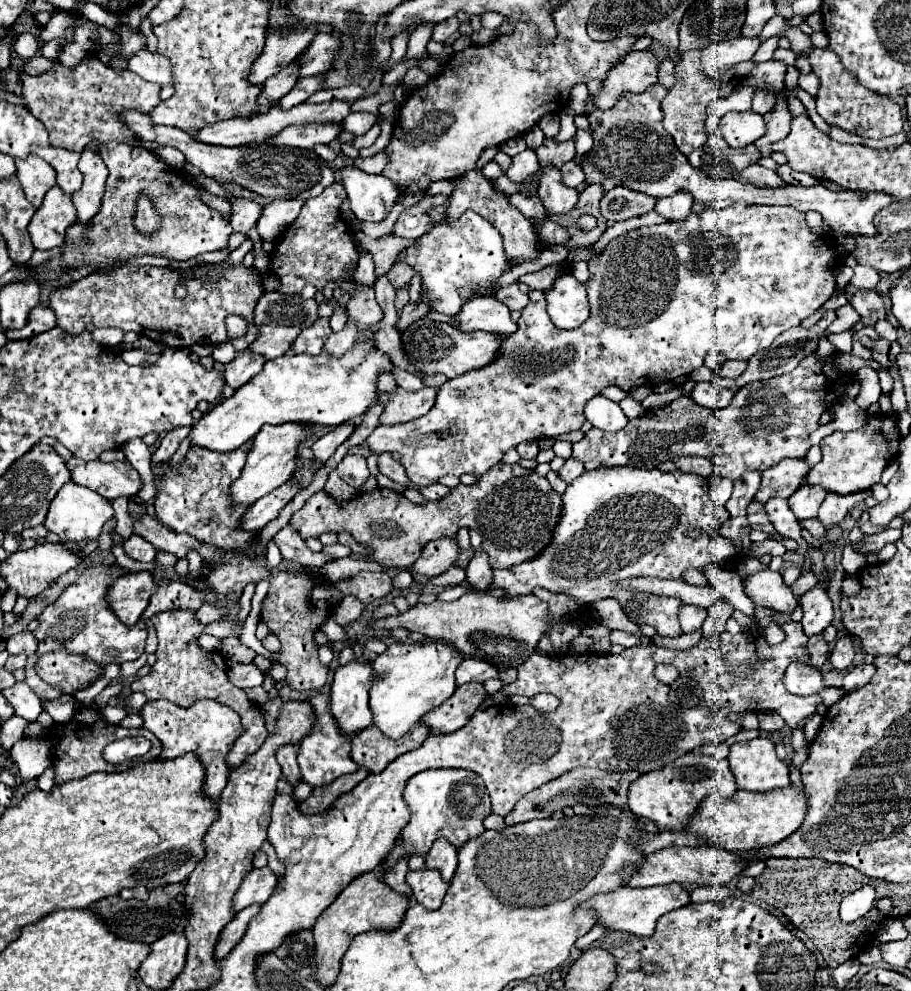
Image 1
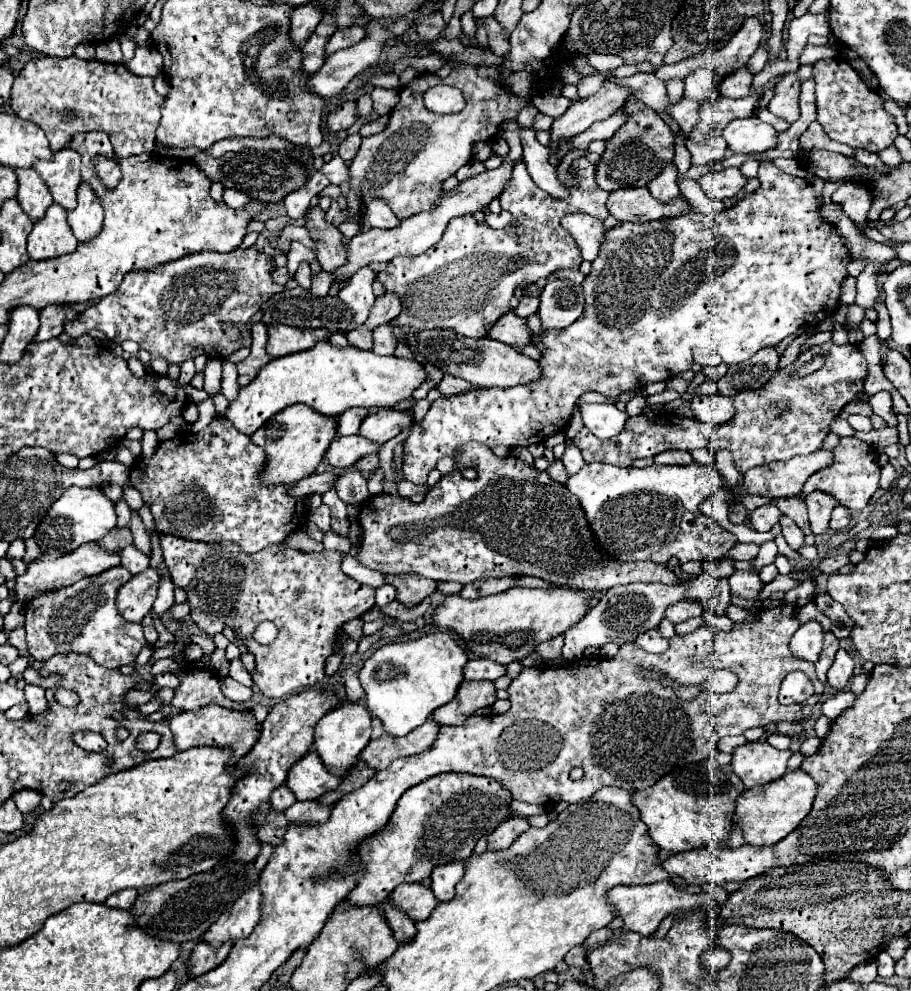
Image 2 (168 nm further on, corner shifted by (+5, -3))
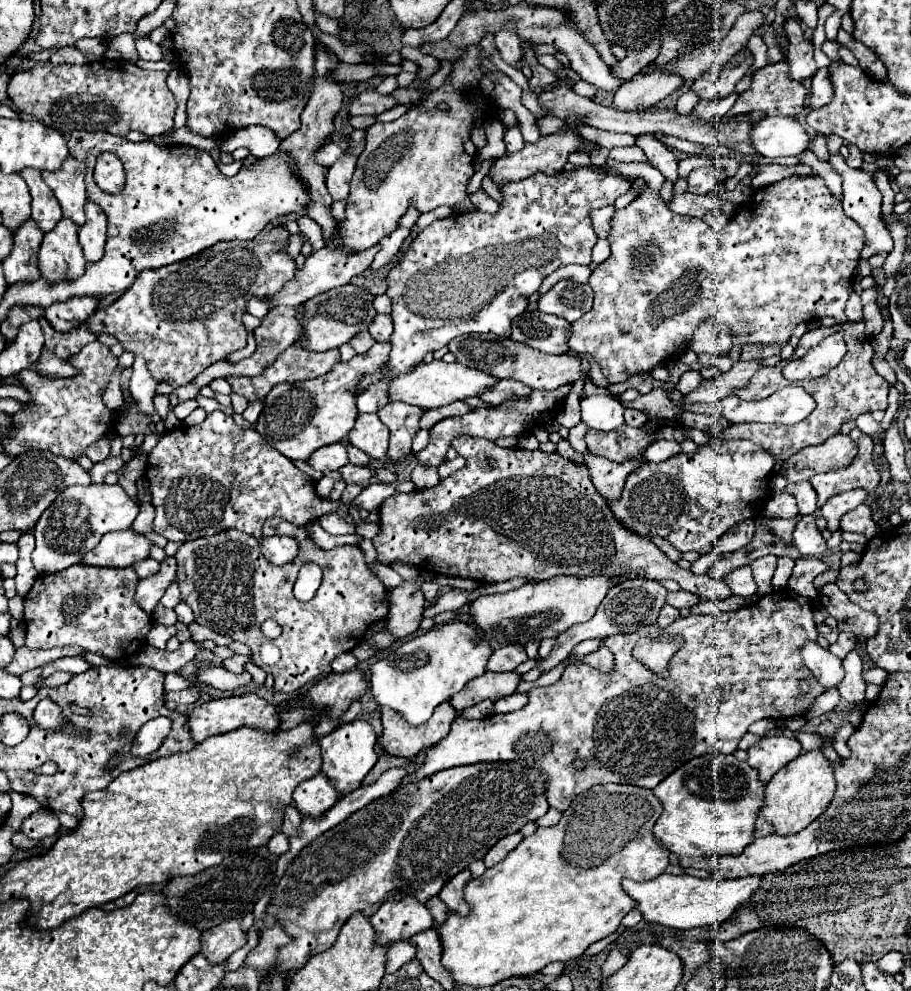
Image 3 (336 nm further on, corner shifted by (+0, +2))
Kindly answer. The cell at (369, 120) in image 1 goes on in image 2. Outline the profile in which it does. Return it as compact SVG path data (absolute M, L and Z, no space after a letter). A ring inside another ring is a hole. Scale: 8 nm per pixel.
M368 94L360 96L356 104L358 104L358 106L356 106L356 108L358 108L358 118L370 120L370 114L372 114L372 100L370 100L370 96L368 96Z

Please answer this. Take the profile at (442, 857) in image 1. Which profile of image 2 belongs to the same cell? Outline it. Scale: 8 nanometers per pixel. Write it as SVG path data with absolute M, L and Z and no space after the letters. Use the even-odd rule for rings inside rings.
M450 862L436 866L432 872L432 892L436 894L438 900L452 900L454 896L454 886L464 874L464 864L462 862Z

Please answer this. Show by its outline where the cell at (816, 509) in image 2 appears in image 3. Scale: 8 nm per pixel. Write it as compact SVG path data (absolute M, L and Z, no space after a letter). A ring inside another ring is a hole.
M853 489L849 493L835 495L835 499L829 499L829 503L825 503L825 507L821 507L821 515L827 519L827 529L839 531L841 517L845 513L853 511L855 507L859 507L867 499L867 495L869 493L865 489Z

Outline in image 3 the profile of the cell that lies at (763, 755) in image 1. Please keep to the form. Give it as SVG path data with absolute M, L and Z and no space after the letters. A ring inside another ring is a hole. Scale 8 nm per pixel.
M763 737L759 743L755 743L749 749L749 759L747 763L751 767L757 767L759 771L759 779L763 783L769 783L769 779L781 769L785 767L789 761L793 761L795 757L799 757L803 753L801 743L795 737Z

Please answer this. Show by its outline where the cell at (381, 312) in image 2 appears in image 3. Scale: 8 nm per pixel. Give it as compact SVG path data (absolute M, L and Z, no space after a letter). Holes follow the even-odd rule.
M377 315L375 323L369 327L369 333L375 341L379 343L389 343L389 337L393 333L393 323L391 323L391 315Z

